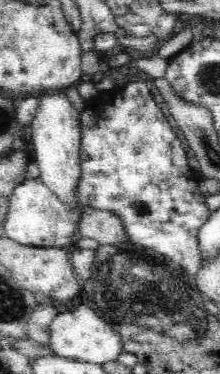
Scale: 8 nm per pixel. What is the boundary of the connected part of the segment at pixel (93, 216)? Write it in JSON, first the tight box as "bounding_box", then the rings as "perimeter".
{"bounding_box":[77,207,127,246],"perimeter":[[[83,207],[79,209],[79,214],[77,236],[92,238],[99,245],[116,246],[127,242],[122,222],[112,213],[91,207]]]}

